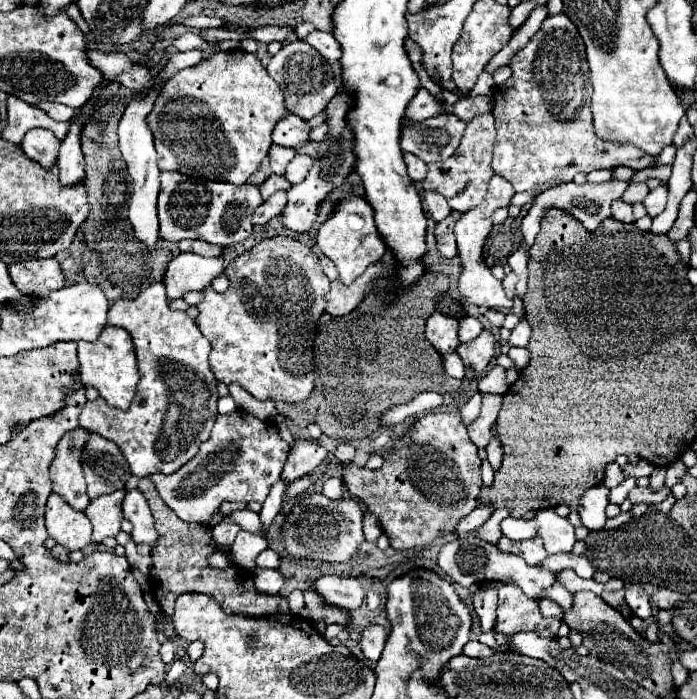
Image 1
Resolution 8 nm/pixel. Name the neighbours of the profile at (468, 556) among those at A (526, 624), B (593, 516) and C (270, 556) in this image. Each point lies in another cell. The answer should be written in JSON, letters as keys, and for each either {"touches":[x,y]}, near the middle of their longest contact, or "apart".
{"A":{"touches":[521,590]},"B":"apart","C":"apart"}

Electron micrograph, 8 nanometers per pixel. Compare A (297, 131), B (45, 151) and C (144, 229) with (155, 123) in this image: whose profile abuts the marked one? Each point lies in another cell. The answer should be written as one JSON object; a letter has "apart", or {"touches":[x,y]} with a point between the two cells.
{"A":{"touches":[275,125]},"B":"apart","C":{"touches":[150,128]}}

